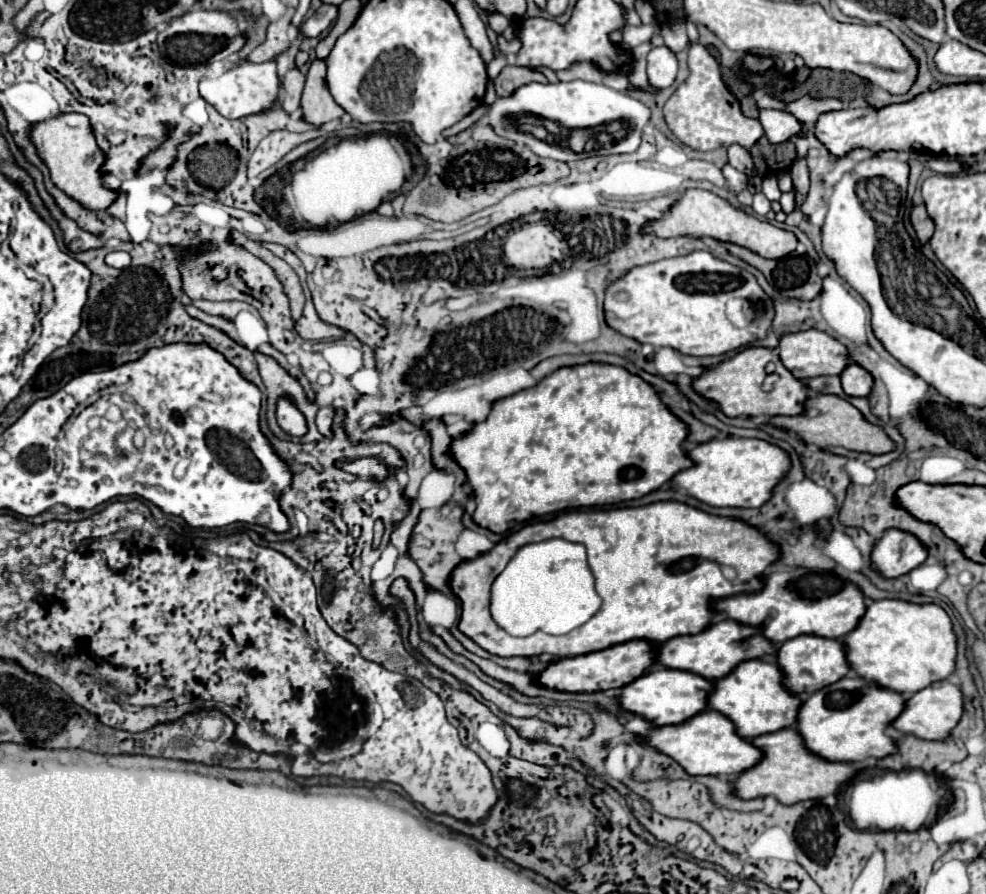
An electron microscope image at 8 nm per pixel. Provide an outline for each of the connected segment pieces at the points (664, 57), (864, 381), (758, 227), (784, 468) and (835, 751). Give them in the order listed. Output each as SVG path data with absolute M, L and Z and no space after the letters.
M653 47L647 55L647 75L655 89L671 87L677 75L677 57L669 47Z
M849 363L839 377L841 377L841 387L843 387L845 395L849 395L849 397L867 397L869 395L873 377L863 367Z
M687 189L683 193L683 197L675 205L671 205L663 217L653 219L651 223L645 223L641 233L653 233L661 239L681 237L681 235L693 235L699 239L709 237L709 239L747 247L749 251L753 251L765 259L781 259L781 257L789 255L797 245L797 239L791 231L779 229L779 227L771 225L769 221L759 221L753 215L747 215L747 213L731 207L725 199L721 199L709 191L703 191L703 189Z
M725 437L721 441L707 441L689 449L687 457L693 461L693 467L679 471L671 479L671 487L685 489L689 497L713 507L761 507L791 467L787 453L761 439Z
M843 677L813 695L809 695L797 711L797 731L805 739L805 747L813 755L829 761L865 761L869 757L887 757L897 751L893 739L885 733L885 727L903 711L903 695L869 683L861 677Z

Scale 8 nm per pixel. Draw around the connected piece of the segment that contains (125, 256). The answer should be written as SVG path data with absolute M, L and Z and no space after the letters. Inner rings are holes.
M111 251L111 253L107 253L105 263L107 263L109 267L119 267L119 269L125 269L125 267L129 267L131 257L129 257L129 253L125 253L125 251Z

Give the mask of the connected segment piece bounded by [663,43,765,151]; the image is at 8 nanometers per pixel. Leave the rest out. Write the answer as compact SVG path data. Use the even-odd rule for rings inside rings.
M691 45L689 49L689 77L675 89L663 107L663 117L671 133L687 147L697 151L715 151L733 143L749 149L763 137L763 127L757 119L749 119L741 113L737 97L727 89L721 79L719 63L709 55L703 45Z

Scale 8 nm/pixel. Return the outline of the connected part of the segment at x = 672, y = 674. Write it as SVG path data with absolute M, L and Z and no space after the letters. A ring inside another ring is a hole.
M655 667L649 673L637 677L633 683L621 687L621 695L617 697L623 711L639 715L647 719L651 725L677 725L685 719L693 717L701 709L705 709L705 695L713 689L711 681L701 679L689 671L673 671L665 667Z

